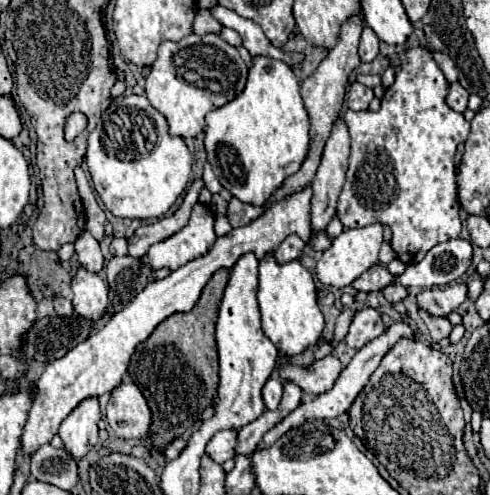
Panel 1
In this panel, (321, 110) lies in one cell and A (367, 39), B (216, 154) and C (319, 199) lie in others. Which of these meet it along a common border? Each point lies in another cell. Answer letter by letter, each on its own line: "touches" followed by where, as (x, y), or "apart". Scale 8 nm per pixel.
A: touches (358, 45)
B: touches (309, 142)
C: touches (323, 148)

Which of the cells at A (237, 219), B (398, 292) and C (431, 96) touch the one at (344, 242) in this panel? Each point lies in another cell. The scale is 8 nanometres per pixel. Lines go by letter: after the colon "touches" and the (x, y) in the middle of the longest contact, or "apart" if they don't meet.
A: apart
B: apart
C: touches (364, 226)

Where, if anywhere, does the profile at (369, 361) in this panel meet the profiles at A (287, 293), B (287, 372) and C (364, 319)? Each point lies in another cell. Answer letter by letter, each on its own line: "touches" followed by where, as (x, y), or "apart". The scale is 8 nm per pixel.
A: apart
B: touches (334, 383)
C: touches (371, 341)

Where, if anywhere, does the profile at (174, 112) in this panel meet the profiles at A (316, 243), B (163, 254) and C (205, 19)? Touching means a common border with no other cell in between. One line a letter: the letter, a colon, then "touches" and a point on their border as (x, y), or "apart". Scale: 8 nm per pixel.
A: apart
B: apart
C: touches (205, 33)

